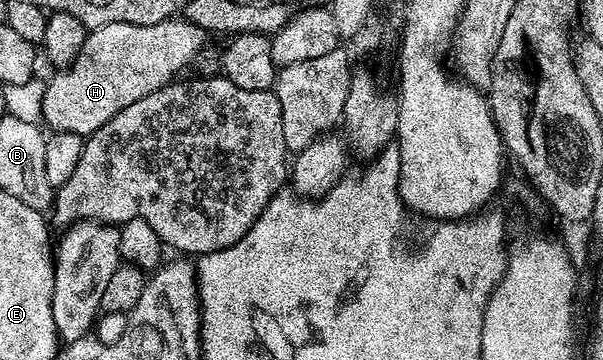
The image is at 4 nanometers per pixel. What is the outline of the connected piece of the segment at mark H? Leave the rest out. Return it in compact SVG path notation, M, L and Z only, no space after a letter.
M183 18L163 20L154 26L110 22L110 26L91 29L86 42L82 42L82 50L78 50L78 58L74 58L69 68L59 69L52 81L47 81L41 108L43 123L48 123L52 132L73 132L85 138L91 136L94 130L106 126L118 110L126 110L126 106L138 102L138 98L146 98L146 94L154 94L154 90L173 83L174 78L181 75L179 72L203 50L204 40L204 31Z

